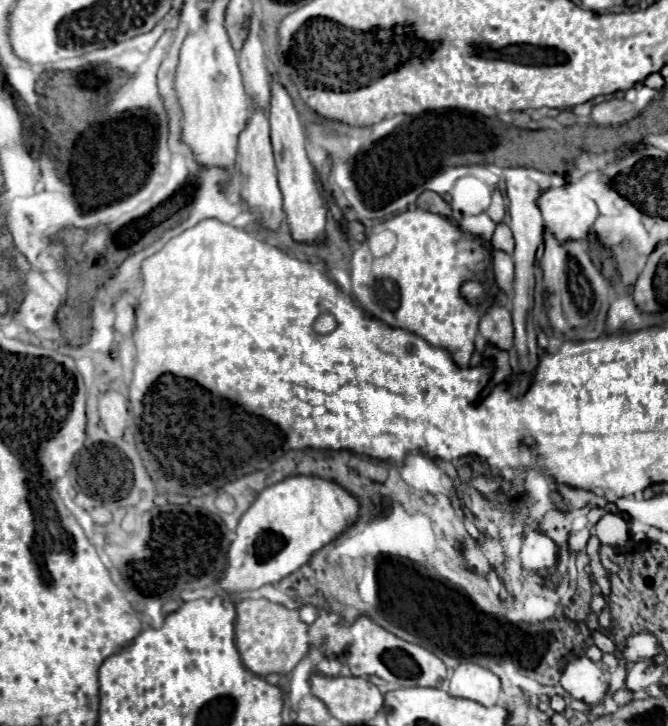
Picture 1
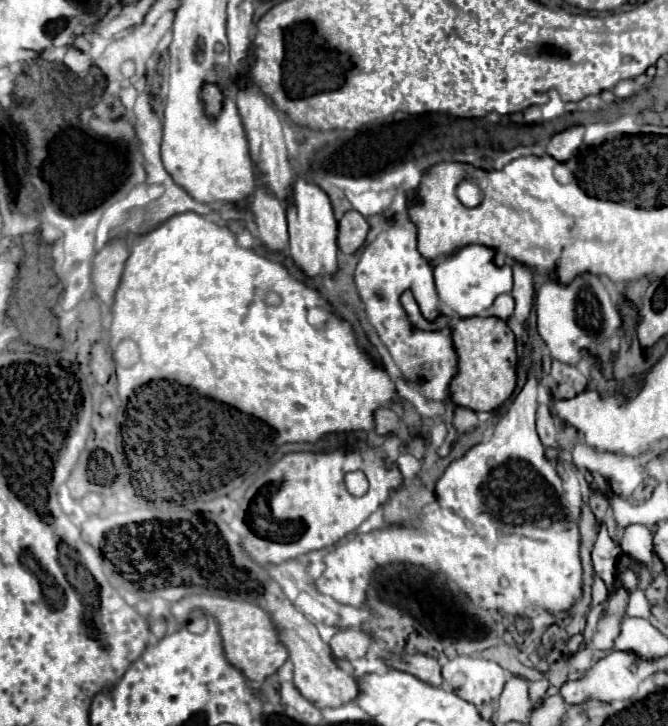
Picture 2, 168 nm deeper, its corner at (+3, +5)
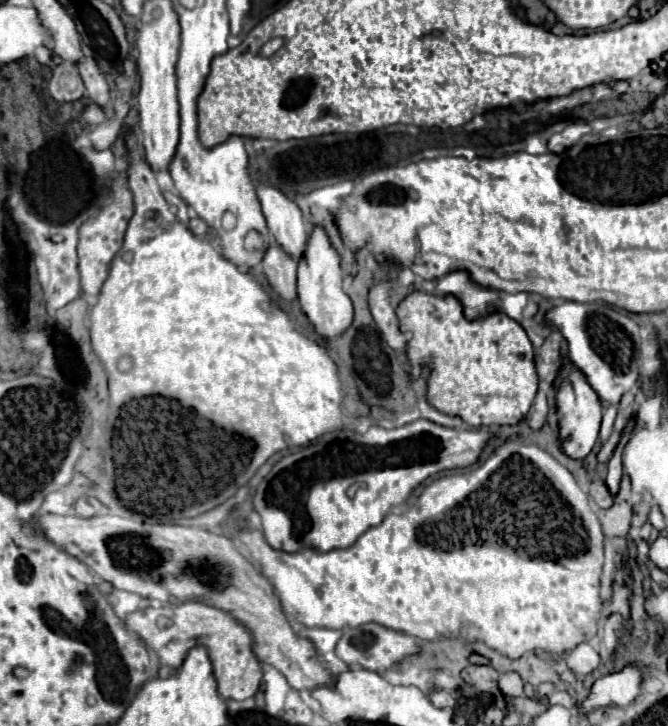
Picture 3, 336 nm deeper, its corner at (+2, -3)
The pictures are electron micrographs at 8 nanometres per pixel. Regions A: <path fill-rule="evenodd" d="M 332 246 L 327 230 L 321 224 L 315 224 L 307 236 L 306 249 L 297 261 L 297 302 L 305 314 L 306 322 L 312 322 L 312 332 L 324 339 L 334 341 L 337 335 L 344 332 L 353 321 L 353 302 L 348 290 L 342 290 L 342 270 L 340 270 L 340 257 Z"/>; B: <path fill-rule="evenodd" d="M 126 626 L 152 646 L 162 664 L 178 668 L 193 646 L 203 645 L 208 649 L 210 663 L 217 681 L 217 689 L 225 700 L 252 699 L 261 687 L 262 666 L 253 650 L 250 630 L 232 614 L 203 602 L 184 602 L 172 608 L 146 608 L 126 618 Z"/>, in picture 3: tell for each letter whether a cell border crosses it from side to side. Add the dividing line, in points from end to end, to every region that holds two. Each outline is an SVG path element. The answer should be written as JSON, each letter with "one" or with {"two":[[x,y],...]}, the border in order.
{"A":"one","B":"one"}

